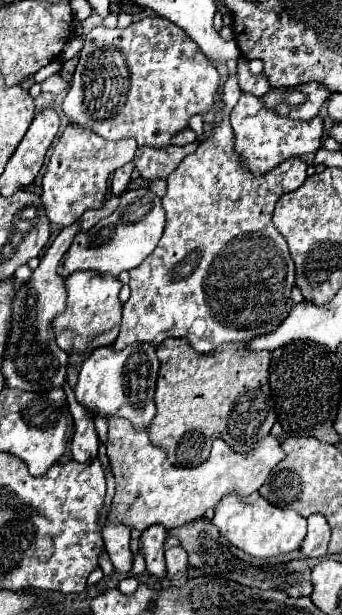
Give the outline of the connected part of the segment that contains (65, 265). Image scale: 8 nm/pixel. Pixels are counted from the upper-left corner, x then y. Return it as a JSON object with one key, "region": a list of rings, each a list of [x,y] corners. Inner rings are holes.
{"region":[[[149,188],[127,190],[121,196],[119,208],[97,222],[89,232],[79,232],[59,262],[59,276],[67,278],[77,270],[91,270],[97,274],[119,276],[123,270],[131,270],[139,266],[157,246],[165,226],[165,210],[161,206],[161,198],[153,194]]]}

